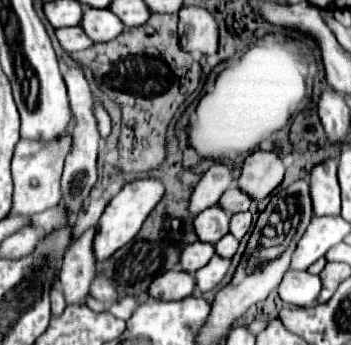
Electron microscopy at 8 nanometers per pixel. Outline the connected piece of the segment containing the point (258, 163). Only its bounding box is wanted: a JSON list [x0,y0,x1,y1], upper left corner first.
[238,151,284,201]

